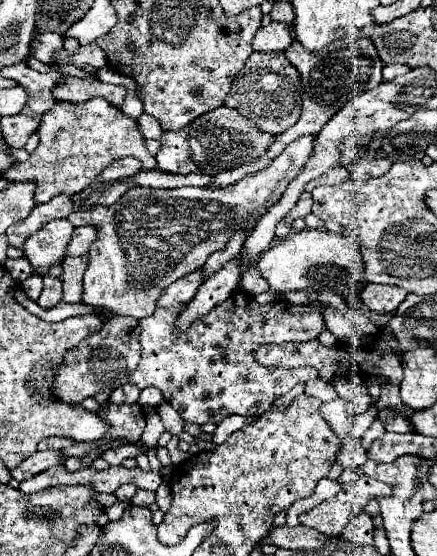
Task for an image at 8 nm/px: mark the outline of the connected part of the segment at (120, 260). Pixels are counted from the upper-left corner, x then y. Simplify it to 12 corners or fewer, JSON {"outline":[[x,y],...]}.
{"outline":[[315,135],[223,189],[133,187],[93,225],[83,303],[143,319],[255,227]]}

